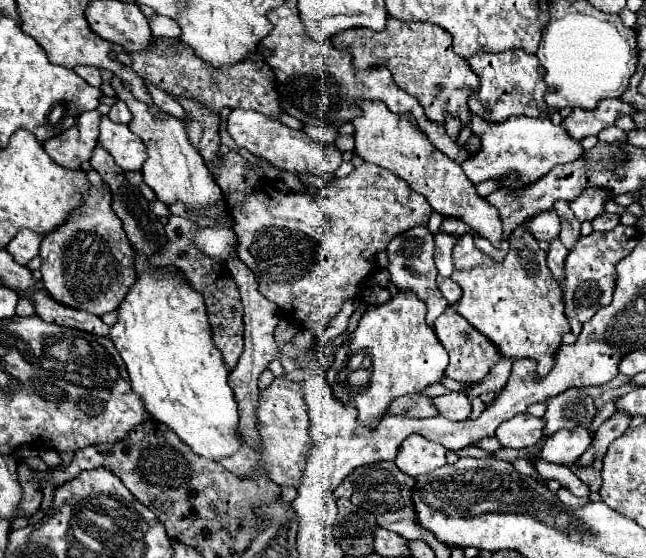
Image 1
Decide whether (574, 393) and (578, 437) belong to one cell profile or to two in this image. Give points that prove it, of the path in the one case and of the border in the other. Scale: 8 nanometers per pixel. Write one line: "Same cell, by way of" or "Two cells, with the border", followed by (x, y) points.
Two cells, with the border (545, 440), (549, 436), (555, 434), (555, 432), (558, 432), (559, 430), (572, 430), (573, 428), (579, 427), (580, 425), (589, 426)

